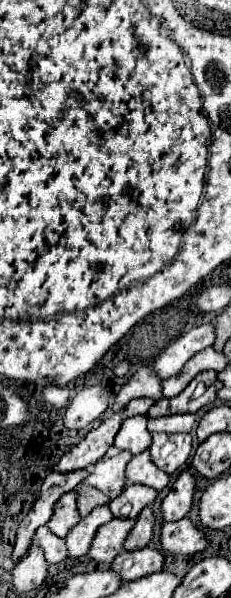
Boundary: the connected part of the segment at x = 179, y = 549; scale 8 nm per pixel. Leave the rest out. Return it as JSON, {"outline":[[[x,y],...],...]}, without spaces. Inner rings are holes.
{"outline":[[[185,517],[179,521],[163,523],[161,527],[161,547],[173,555],[193,555],[203,551],[207,545],[205,535]]]}

